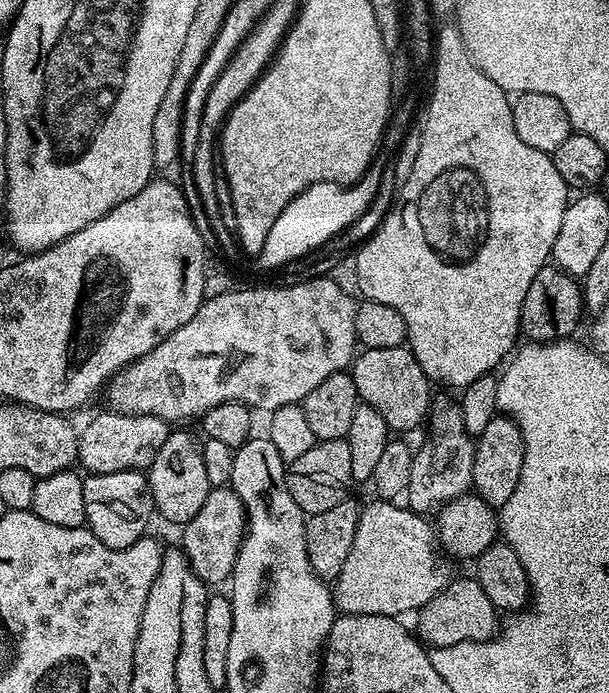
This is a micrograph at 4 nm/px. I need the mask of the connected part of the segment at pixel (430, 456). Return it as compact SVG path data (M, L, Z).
M437 395L431 401L430 422L431 420L432 437L421 448L415 449L406 493L407 507L421 514L439 513L445 504L465 495L472 488L474 474L476 442L462 422L459 403L455 399L447 400L446 397Z

